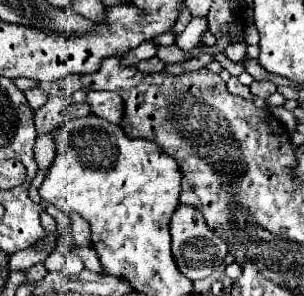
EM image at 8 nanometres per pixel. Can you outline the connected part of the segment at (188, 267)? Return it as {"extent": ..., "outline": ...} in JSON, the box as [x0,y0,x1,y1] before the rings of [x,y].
{"extent":[170,204,228,280],"outline":[[[180,204],[176,208],[176,212],[172,214],[172,222],[170,222],[170,234],[172,234],[172,256],[174,262],[178,266],[178,270],[188,276],[190,280],[198,280],[198,278],[206,278],[210,276],[218,266],[224,264],[224,258],[228,254],[228,246],[224,244],[224,240],[220,240],[206,224],[204,216],[192,208],[192,206],[184,206]]]}

